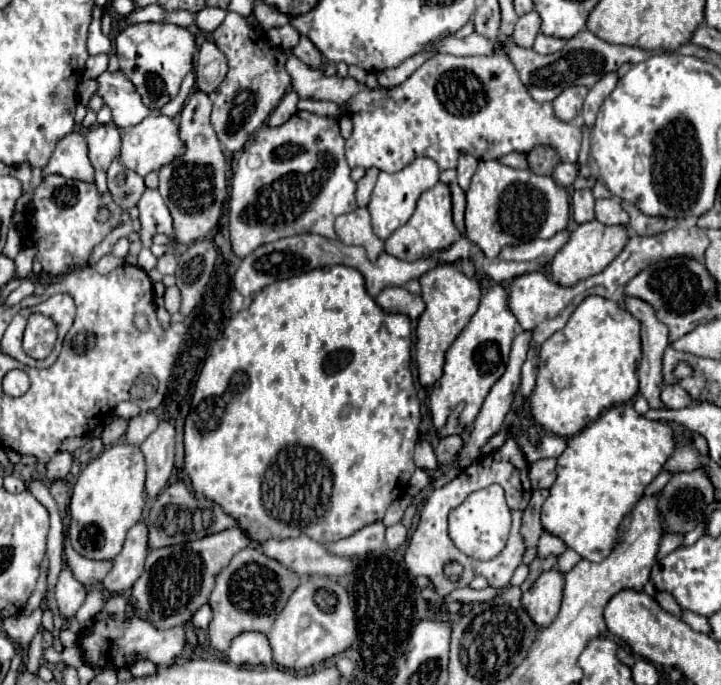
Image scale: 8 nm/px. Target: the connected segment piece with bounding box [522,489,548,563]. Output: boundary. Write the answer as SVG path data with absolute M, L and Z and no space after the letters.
M540 489L532 493L532 499L522 515L522 535L526 539L526 555L524 555L524 563L530 563L536 557L536 545L540 539L542 523L540 523L540 511L542 511L542 503L548 497L548 489Z

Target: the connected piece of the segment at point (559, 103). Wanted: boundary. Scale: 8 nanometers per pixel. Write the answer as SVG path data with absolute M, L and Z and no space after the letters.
M568 87L564 89L554 101L554 115L560 119L560 121L572 121L580 111L582 111L582 103L584 103L584 97L586 97L588 89L586 87Z

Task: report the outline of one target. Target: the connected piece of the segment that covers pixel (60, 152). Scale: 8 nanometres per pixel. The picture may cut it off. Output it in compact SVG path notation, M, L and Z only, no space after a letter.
M70 133L62 141L58 141L48 165L44 167L44 175L52 173L64 175L68 179L94 183L94 167L88 159L88 147L84 135Z

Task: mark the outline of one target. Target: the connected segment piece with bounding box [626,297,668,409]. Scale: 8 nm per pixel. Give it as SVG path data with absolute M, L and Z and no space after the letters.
M628 297L626 309L642 323L642 361L638 367L640 393L646 397L650 409L664 409L660 391L664 387L662 355L668 347L668 327L656 319L654 309L646 301Z

